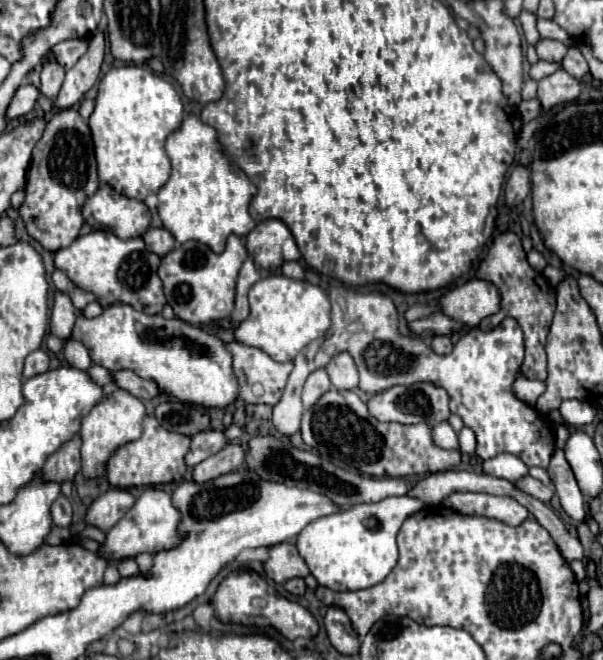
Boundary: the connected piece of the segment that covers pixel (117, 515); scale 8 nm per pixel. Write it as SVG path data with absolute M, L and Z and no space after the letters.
M112 488L102 494L86 514L86 522L98 526L100 530L110 530L136 502L136 496L122 488Z

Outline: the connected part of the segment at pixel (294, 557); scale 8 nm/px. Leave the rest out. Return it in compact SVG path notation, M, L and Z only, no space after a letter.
M282 542L280 546L272 546L270 558L264 564L266 576L276 584L284 584L292 578L306 578L310 574L308 566L300 558L298 550L290 542Z

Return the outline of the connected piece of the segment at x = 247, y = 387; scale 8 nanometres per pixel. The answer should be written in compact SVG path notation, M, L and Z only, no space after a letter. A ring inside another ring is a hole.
M236 340L228 342L226 350L232 354L232 368L234 368L238 386L240 386L240 400L244 400L248 404L264 402L264 404L274 406L282 396L282 390L284 390L286 380L288 380L288 374L292 372L292 362L276 362L266 352L262 352L260 348L252 348L252 346L240 344ZM256 388L262 390L262 392L256 394Z

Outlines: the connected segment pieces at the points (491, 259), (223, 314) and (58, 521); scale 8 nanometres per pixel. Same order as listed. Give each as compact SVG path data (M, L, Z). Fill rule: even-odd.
M504 232L498 234L488 250L488 256L480 262L478 270L476 270L476 278L492 282L498 292L500 292L500 310L492 316L486 316L484 322L480 322L480 330L488 330L494 328L500 320L504 320L504 316L512 316L518 320L522 332L524 332L524 342L526 342L526 358L524 364L520 368L520 372L526 378L532 380L544 380L546 374L546 336L548 336L548 328L554 316L554 308L556 308L556 290L554 286L548 282L548 278L540 272L536 272L528 260L526 260L526 252L522 248L520 238L514 232Z
M234 234L226 240L226 248L222 254L214 254L206 244L194 242L194 240L180 244L178 248L174 248L162 258L162 264L158 270L164 282L166 302L174 308L174 314L180 320L194 326L228 318L234 310L236 278L246 258L248 258L248 252L242 240Z
M58 496L54 500L54 504L50 506L50 516L52 516L52 522L60 528L70 528L72 526L72 506L68 502L68 498L64 496Z

